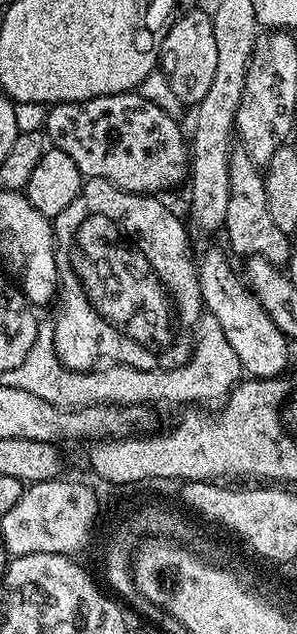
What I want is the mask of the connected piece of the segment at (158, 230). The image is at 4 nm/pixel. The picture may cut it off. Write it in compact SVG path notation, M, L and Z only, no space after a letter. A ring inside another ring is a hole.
M86 178L75 201L52 220L57 249L56 298L59 303L61 299L61 308L51 326L55 353L69 371L91 371L102 361L150 371L171 369L189 360L191 332L203 318L197 268L194 256L189 256L189 235L180 217L157 199L124 191L106 179Z

